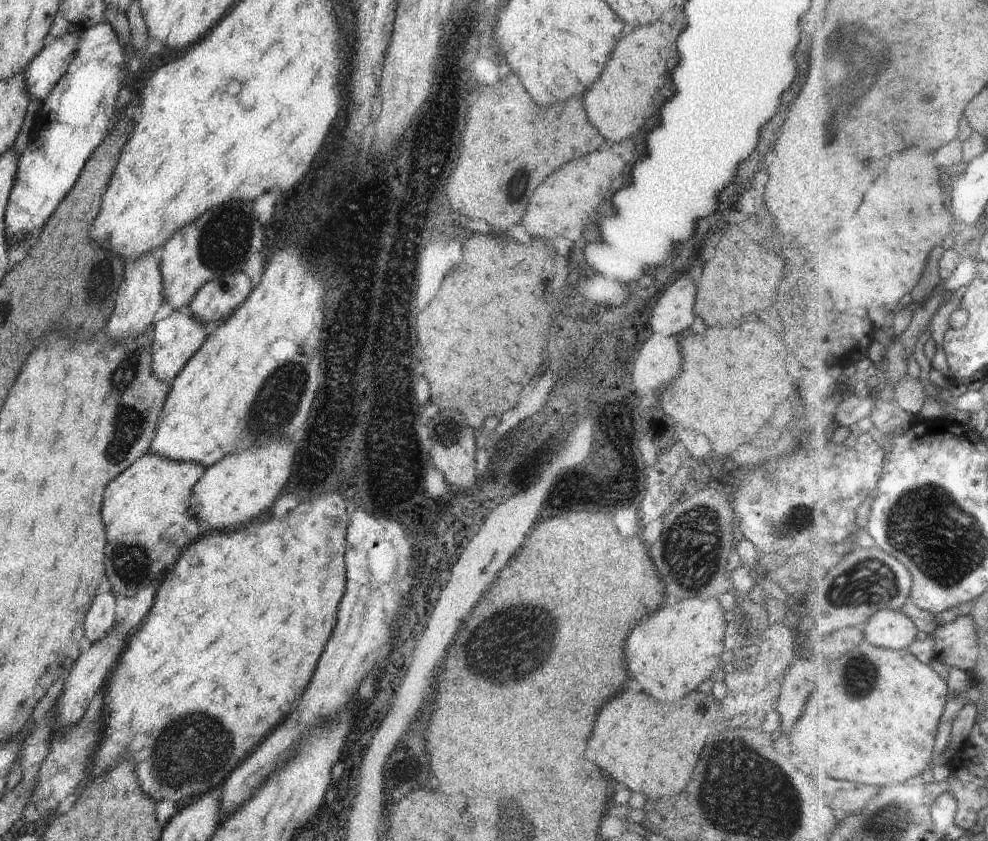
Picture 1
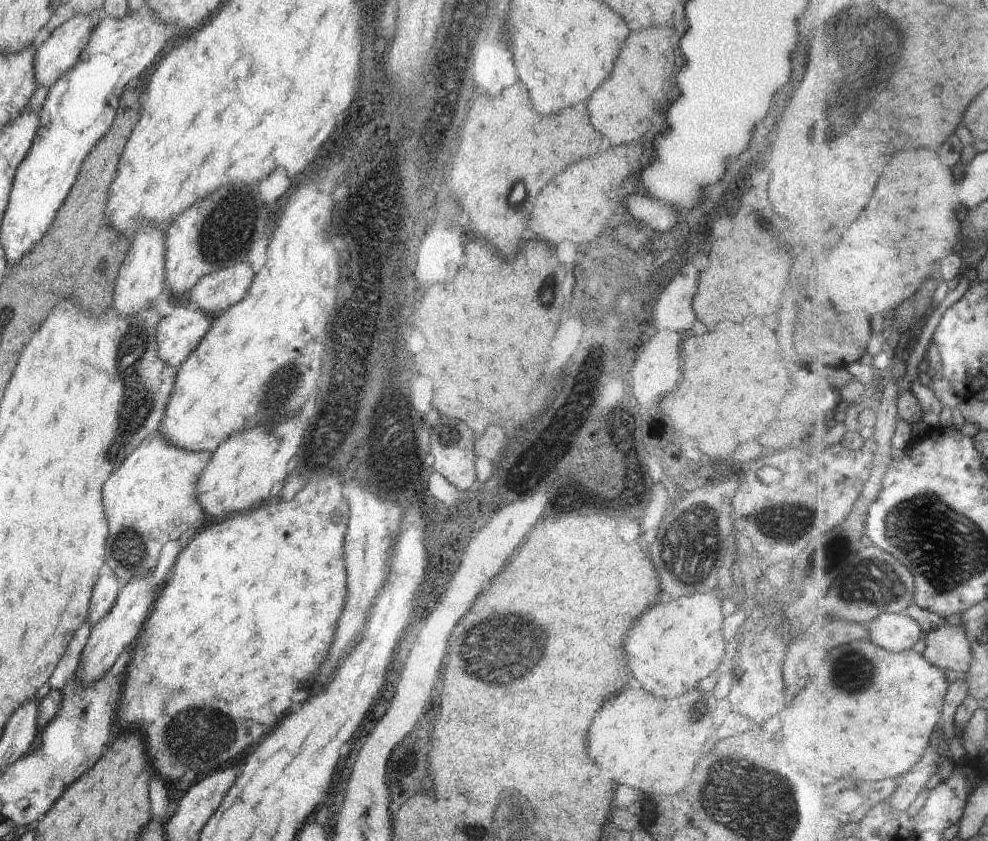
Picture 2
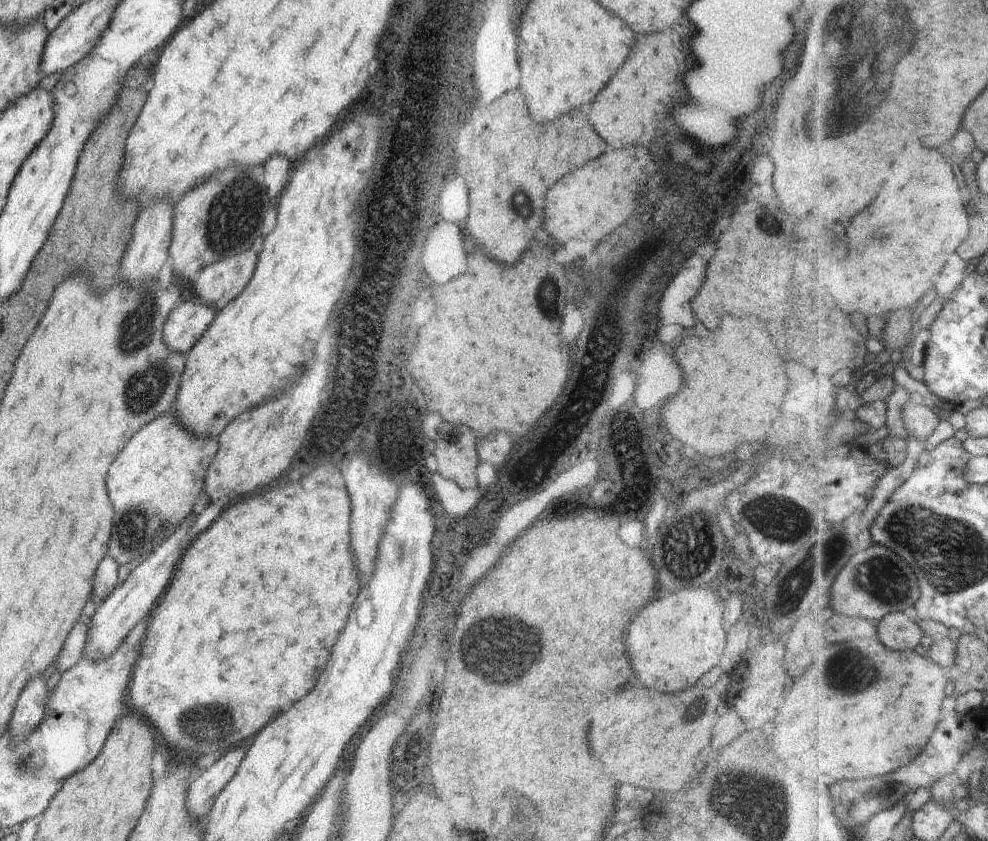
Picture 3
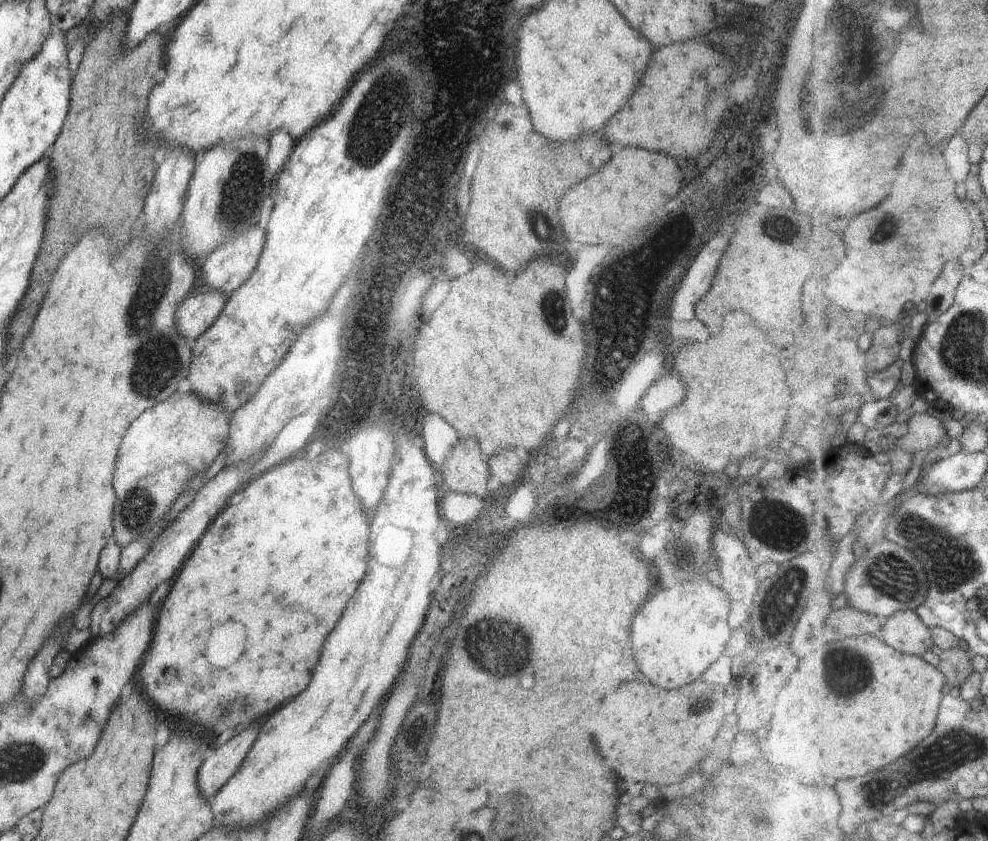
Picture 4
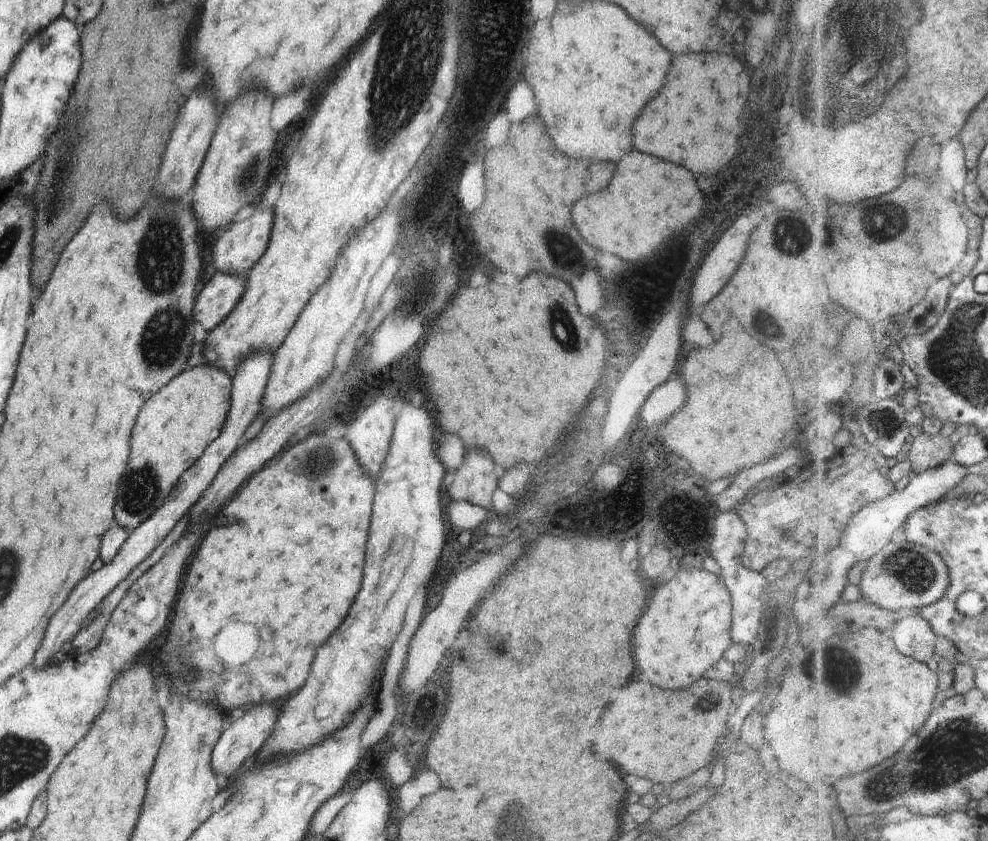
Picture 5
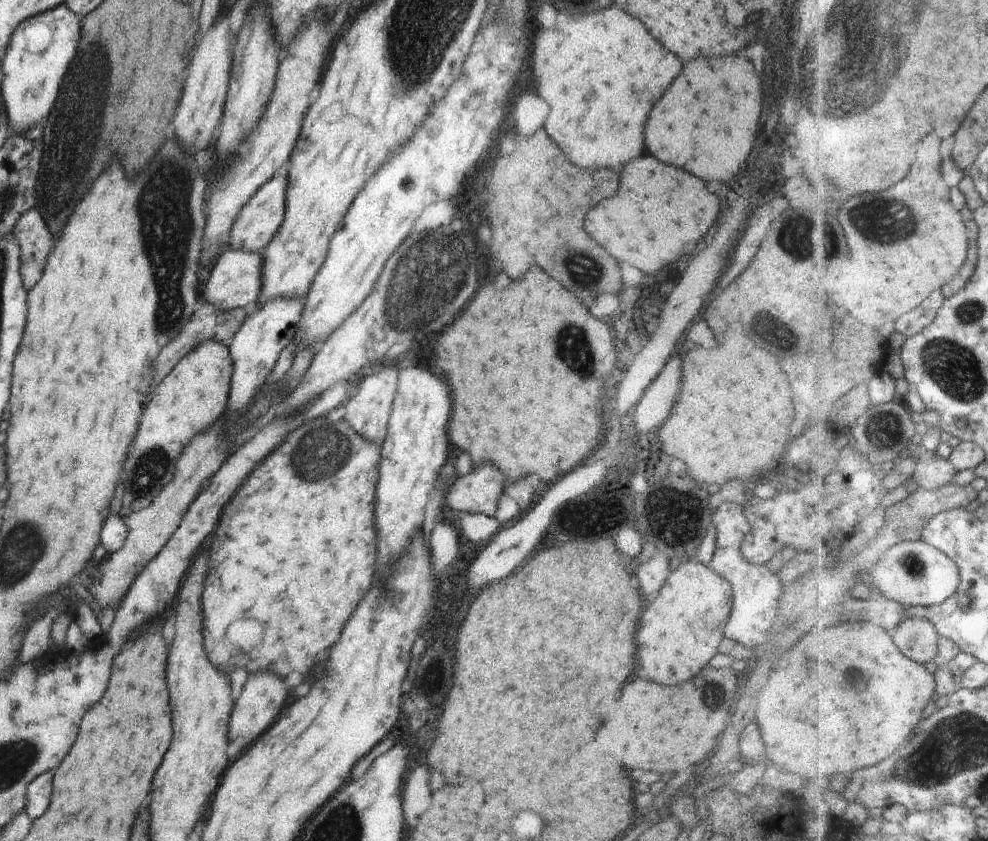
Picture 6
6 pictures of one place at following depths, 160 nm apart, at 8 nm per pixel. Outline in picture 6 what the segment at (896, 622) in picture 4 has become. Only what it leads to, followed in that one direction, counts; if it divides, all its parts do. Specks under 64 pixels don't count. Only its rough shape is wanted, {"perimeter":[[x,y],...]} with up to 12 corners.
{"perimeter":[[928,618],[898,626],[896,644],[914,660],[940,660],[940,636]]}

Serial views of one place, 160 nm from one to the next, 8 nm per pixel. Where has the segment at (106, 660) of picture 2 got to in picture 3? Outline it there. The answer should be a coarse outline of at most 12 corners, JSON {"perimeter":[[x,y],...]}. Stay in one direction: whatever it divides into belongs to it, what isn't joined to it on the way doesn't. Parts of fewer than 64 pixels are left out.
{"perimeter":[[194,515],[105,601],[89,622],[83,656],[112,656],[148,619],[184,552]]}

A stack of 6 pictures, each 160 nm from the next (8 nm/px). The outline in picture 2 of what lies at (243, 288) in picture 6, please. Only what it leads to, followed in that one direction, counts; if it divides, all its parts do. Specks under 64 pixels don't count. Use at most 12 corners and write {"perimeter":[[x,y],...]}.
{"perimeter":[[176,306],[157,324],[157,354],[178,369],[212,316]]}

